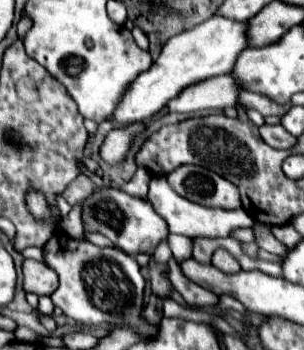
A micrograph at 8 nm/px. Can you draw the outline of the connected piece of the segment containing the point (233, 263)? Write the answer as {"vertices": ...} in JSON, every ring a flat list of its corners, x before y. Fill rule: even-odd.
{"vertices":[[217,249,217,251,213,253,211,263,218,268,219,271,223,271,223,273,227,273,227,275,241,271,237,259,233,259,225,249]]}

